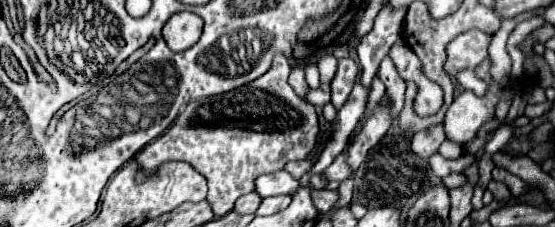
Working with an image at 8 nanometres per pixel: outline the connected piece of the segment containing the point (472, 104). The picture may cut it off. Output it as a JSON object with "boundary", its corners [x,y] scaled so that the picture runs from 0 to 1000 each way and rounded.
{"boundary":[[[881,273],[867,282],[856,317],[863,344],[881,361],[881,405],[874,432],[859,432],[852,405],[838,396],[809,467],[802,511],[802,581],[805,608],[823,634],[841,634],[870,555],[870,537],[877,537],[892,493],[899,388],[881,344]]]}

